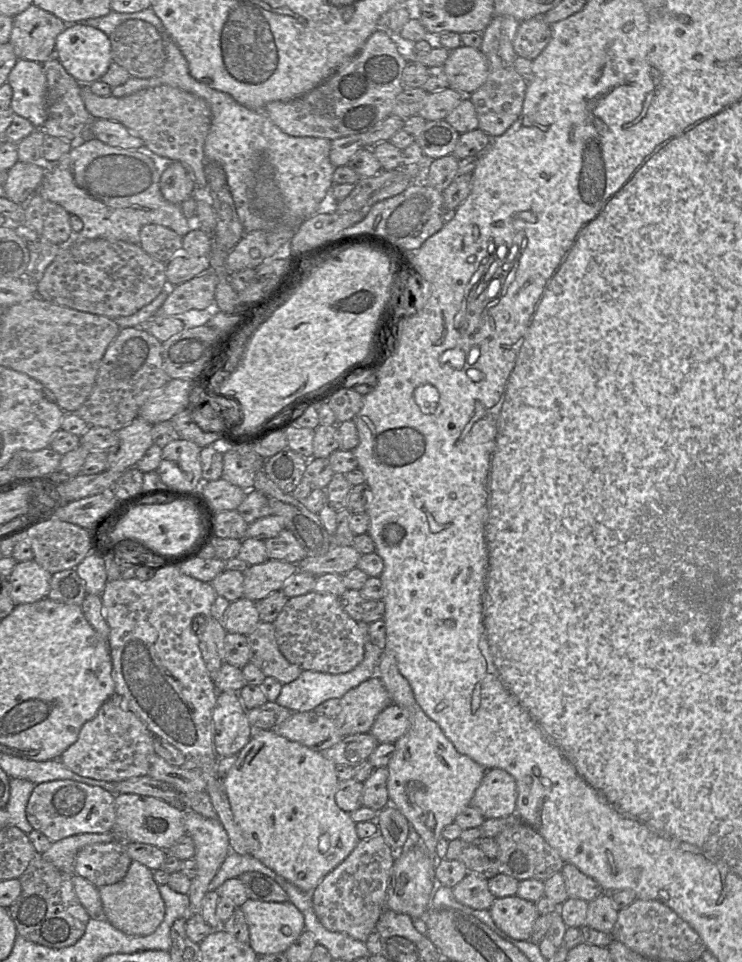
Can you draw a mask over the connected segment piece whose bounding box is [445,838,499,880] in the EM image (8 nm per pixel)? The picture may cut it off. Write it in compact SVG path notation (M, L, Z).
M460 838L449 842L446 860L462 862L469 873L474 873L489 880L499 874L496 861L488 858L478 846L469 844Z

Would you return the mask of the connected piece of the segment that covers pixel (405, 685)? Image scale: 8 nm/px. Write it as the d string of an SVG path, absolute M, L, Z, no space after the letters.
M383 649L378 663L378 673L392 703L407 712L410 721L408 731L395 743L395 752L386 766L389 772L387 789L390 803L397 808L420 835L420 843L434 860L437 859L436 845L445 826L454 822L457 814L470 804L471 798L482 781L486 768L469 756L457 751L453 743L445 736L440 726L430 719L416 702L412 688L407 679L400 673L393 651Z

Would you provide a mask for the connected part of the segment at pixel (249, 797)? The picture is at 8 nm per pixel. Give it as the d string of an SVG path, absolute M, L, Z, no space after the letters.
M273 729L256 730L249 742L241 749L236 756L236 761L228 772L222 776L222 783L230 802L230 807L236 823L239 825L247 842L249 855L261 861L265 866L294 884L299 889L312 892L321 880L352 852L359 842L356 833L356 823L351 819L350 814L336 804L335 794L339 779L335 770L336 764L325 758L320 751L313 750L298 742L291 741Z

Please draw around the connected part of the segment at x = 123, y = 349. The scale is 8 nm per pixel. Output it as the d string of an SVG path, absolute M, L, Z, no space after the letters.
M141 327L120 328L100 361L93 391L74 413L89 426L118 431L138 417L141 406L169 379L163 369L162 342Z

